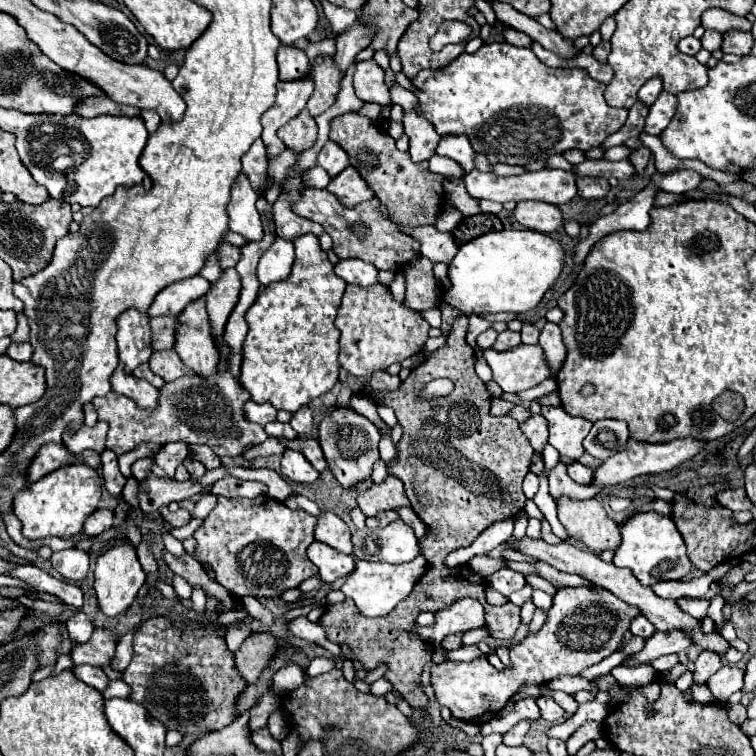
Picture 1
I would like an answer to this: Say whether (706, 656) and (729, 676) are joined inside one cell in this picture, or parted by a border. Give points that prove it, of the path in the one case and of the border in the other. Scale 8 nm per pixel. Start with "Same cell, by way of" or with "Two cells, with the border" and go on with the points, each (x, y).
Two cells, with the border (706, 683), (717, 671), (719, 671), (719, 669), (721, 669), (721, 667), (725, 663)

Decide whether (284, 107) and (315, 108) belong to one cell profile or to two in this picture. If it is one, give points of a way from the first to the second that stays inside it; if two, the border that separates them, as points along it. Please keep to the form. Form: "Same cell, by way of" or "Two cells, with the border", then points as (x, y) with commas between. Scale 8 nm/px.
Two cells, with the border (306, 108), (307, 101), (315, 88), (313, 71), (317, 65), (323, 63), (328, 57)

